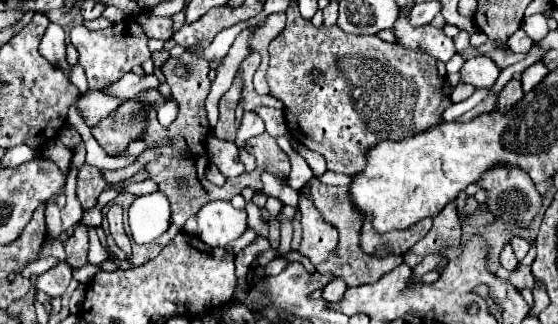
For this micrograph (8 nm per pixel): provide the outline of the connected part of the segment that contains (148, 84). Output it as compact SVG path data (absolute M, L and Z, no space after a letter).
M127 73L123 79L119 79L119 83L115 87L107 87L103 91L113 95L113 97L119 97L121 101L125 101L125 99L135 99L143 91L159 89L159 85L161 85L161 81L155 73L143 73L143 75Z

